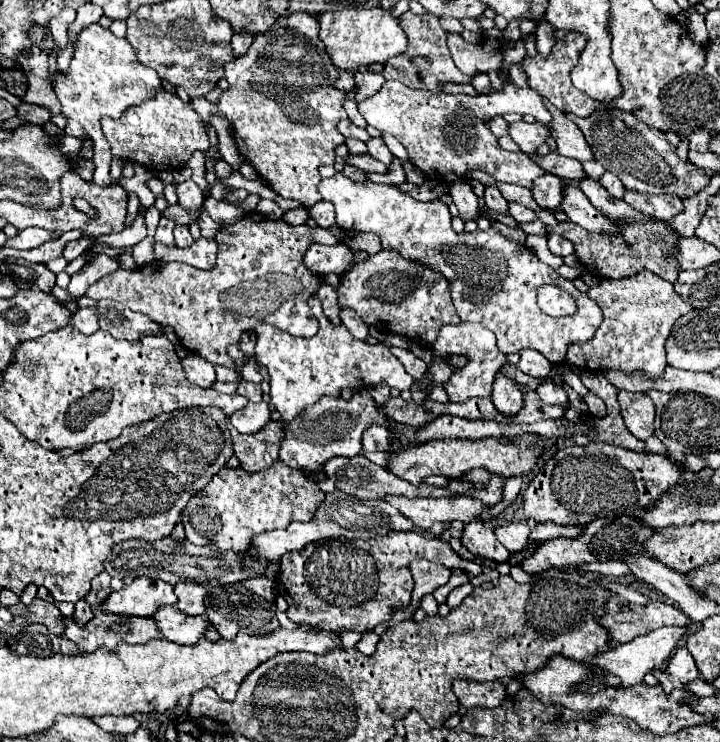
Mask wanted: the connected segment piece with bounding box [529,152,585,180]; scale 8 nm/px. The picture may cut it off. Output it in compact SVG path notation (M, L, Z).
M549 152L547 156L539 156L539 154L529 154L529 156L533 156L533 160L537 160L537 164L541 164L541 168L545 172L555 174L563 180L583 180L585 178L581 162L577 162L573 158L565 158L555 152Z

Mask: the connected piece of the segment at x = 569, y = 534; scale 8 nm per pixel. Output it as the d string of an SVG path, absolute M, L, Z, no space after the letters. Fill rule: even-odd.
M545 522L545 524L537 524L531 530L529 544L547 542L547 540L553 540L553 538L577 538L577 536L581 536L581 532L583 532L583 526L579 526L579 524L559 526L559 524L553 524L553 522Z

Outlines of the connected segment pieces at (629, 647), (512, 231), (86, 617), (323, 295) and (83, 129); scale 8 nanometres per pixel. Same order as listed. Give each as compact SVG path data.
M671 626L671 628L659 628L649 632L647 636L635 638L627 644L617 644L613 650L607 650L603 654L597 654L595 660L591 660L591 666L595 670L607 670L615 676L621 678L621 686L633 686L633 684L641 684L643 676L647 672L651 672L653 668L659 668L675 650L675 646L679 644L679 640L689 632L689 626Z
M491 222L491 224L493 224L493 228L501 230L505 236L509 236L509 238L513 238L513 240L517 240L517 242L525 244L527 234L525 234L521 228L511 228L504 224L499 224L499 222Z
M79 600L79 602L75 604L75 614L73 614L73 618L75 618L77 624L85 626L85 624L93 618L93 610L91 610L91 606L89 606L85 600Z
M323 280L323 282L321 282L321 288L317 290L317 298L319 298L321 304L323 304L325 316L327 316L333 324L341 324L341 320L339 320L341 308L339 308L339 302L337 302L337 290Z
M91 24L79 34L69 72L55 76L53 90L63 106L61 112L67 118L63 132L67 136L75 136L81 140L89 136L89 140L93 142L93 164L95 164L93 182L95 184L99 186L113 184L113 178L109 176L111 150L109 150L109 142L105 140L101 132L101 118L103 116L119 118L129 106L149 100L159 88L161 88L161 78L157 76L157 72L143 66L135 58L133 46L125 38L113 36L111 30L99 24Z

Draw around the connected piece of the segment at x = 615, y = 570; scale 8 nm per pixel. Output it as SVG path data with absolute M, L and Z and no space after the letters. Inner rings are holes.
M616 560L583 564L579 566L579 570L583 573L591 572L605 577L614 578L630 574L627 564L623 561Z

